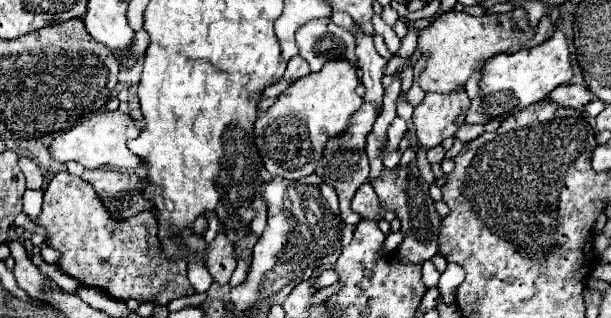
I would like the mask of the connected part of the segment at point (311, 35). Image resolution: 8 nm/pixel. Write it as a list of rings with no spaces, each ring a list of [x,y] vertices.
[[[322,17],[316,21],[308,21],[296,31],[296,43],[300,49],[300,57],[308,61],[312,71],[320,71],[322,65],[330,59],[348,59],[356,63],[354,55],[354,35],[330,21],[330,17]]]

